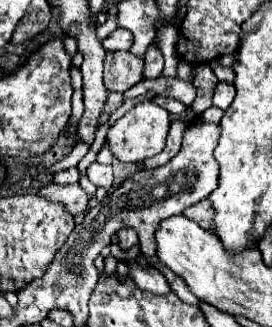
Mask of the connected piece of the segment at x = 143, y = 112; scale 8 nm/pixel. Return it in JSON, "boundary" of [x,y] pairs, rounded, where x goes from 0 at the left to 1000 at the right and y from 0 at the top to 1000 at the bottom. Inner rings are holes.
{"boundary":[[[533,306],[504,318],[489,336],[474,336],[452,361],[438,361],[393,404],[393,440],[415,465],[415,477],[445,495],[526,495],[533,483],[555,483],[585,471],[607,453],[607,422],[621,404],[621,343],[555,306]]]}

